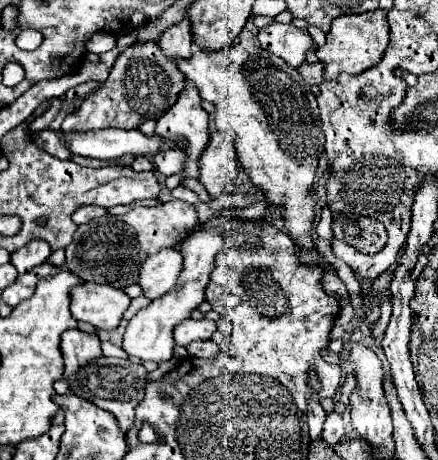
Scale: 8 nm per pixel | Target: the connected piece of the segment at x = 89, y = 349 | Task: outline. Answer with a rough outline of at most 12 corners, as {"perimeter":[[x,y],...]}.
{"perimeter":[[81,330],[61,336],[65,370],[53,387],[70,391],[79,368],[101,356],[99,338]]}

